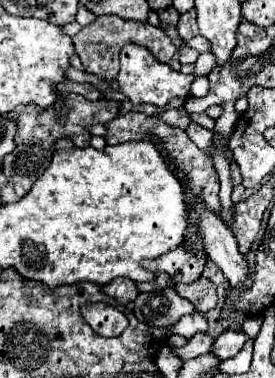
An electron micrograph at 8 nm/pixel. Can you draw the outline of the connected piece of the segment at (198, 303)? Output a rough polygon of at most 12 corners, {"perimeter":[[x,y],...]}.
{"perimeter":[[205,277],[175,291],[201,313],[217,305],[215,285]]}

